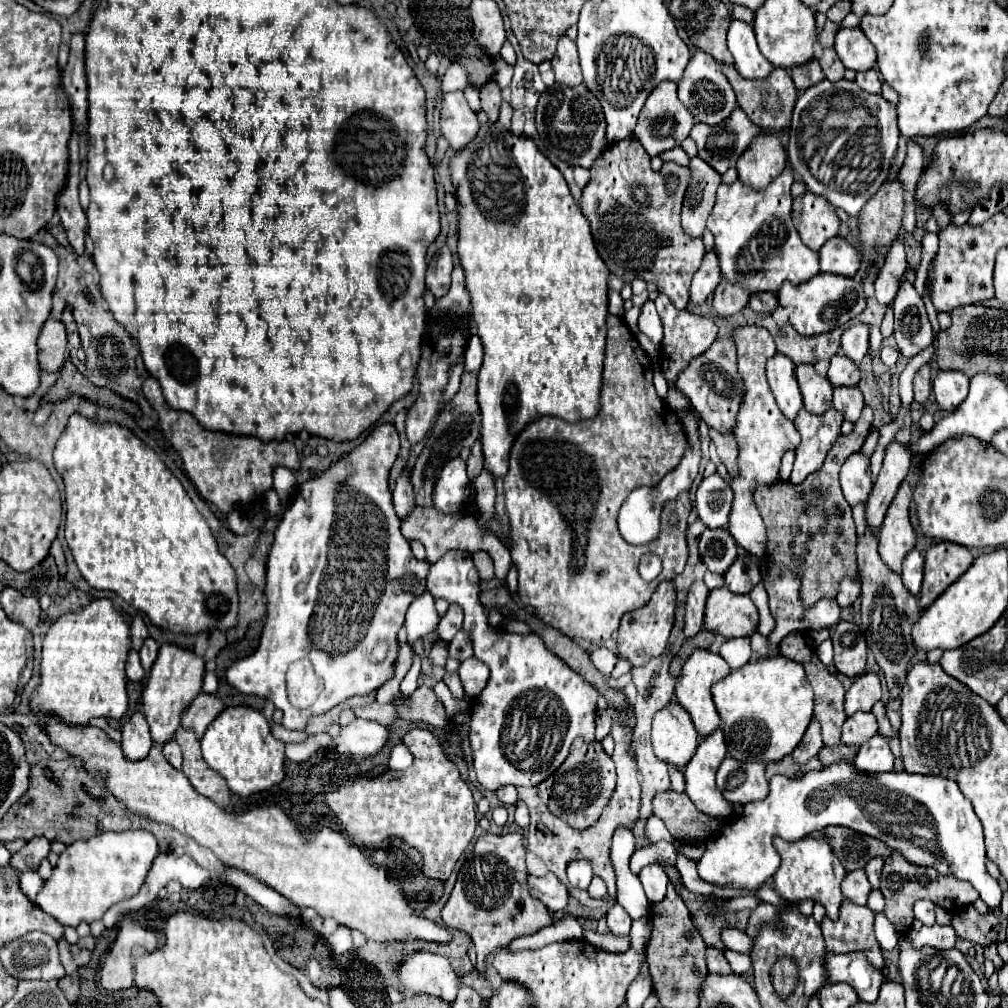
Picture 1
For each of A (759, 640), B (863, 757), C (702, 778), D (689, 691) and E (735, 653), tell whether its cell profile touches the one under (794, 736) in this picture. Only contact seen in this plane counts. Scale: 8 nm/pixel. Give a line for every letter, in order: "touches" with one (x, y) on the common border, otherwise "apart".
A: touches (765, 657)
B: apart
C: touches (724, 740)
D: touches (713, 700)
E: touches (743, 665)

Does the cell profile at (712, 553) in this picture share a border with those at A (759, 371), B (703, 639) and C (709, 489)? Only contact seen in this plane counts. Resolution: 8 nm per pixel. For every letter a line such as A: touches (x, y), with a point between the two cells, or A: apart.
A: touches (731, 535)
B: apart
C: touches (715, 528)

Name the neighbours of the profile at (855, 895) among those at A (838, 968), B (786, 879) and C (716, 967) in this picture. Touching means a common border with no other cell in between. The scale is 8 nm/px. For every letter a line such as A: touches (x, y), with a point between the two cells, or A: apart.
A: apart
B: touches (840, 886)
C: apart

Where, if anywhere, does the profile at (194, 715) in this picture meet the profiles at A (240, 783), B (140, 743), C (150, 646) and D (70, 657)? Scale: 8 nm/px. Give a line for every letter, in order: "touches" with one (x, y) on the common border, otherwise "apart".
A: touches (210, 723)
B: apart
C: apart
D: apart

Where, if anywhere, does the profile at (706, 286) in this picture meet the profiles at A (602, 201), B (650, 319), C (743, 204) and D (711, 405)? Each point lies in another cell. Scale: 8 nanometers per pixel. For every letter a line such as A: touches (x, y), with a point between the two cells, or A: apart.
A: touches (693, 276)
B: apart
C: touches (718, 264)
D: apart

